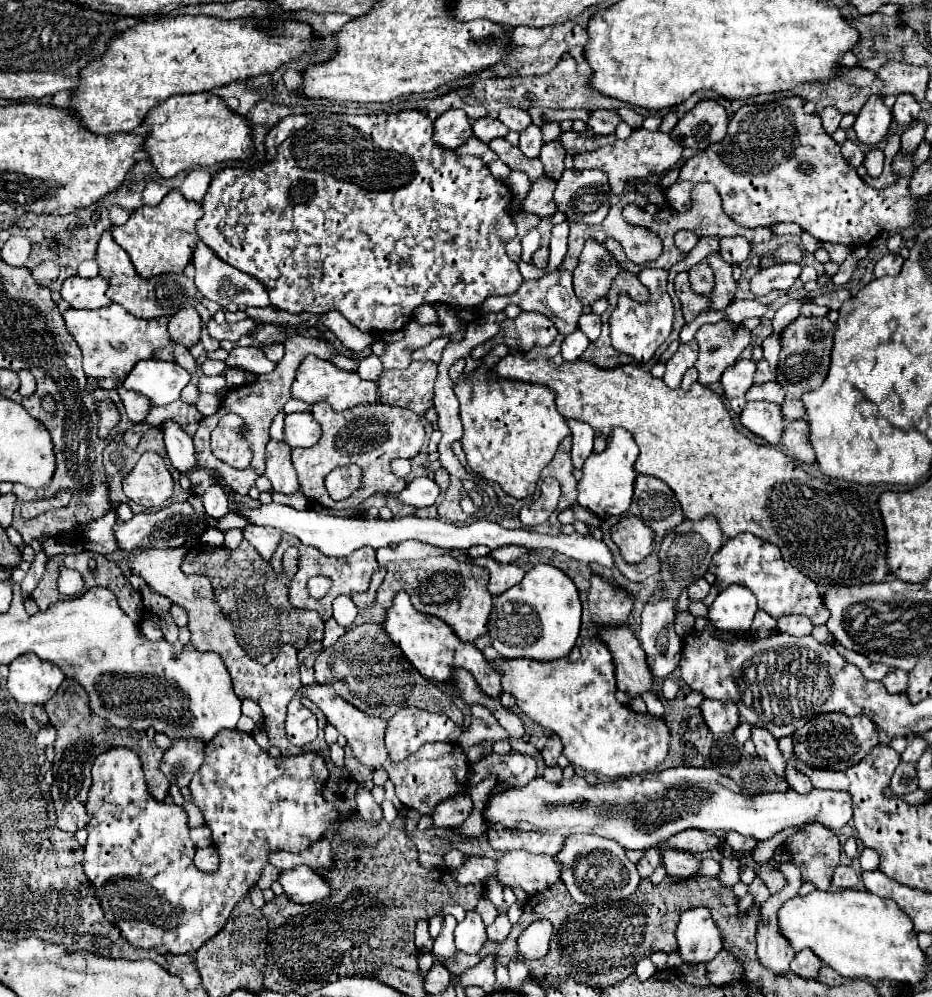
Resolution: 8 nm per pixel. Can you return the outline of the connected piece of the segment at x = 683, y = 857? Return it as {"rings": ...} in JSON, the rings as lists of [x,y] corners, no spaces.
{"rings":[[[659,849],[663,867],[667,869],[667,875],[673,877],[693,877],[699,869],[699,861],[693,853],[681,853],[681,849]]]}

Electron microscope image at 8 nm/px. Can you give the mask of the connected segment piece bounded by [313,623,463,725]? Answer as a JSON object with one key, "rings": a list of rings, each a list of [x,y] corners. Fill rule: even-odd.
{"rings":[[[357,625],[349,629],[335,645],[323,649],[315,659],[315,679],[317,683],[327,683],[341,693],[341,697],[353,707],[369,713],[371,717],[389,719],[403,707],[421,707],[431,713],[445,713],[457,725],[463,723],[461,711],[453,701],[429,679],[425,679],[407,657],[393,645],[381,625]]]}

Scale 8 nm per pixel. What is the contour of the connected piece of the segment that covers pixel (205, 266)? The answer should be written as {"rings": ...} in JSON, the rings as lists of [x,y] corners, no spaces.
{"rings":[[[201,241],[197,243],[195,253],[193,253],[193,265],[197,269],[195,285],[203,293],[203,297],[217,301],[223,307],[229,303],[235,303],[235,305],[242,307],[267,307],[271,305],[264,285],[261,285],[255,277],[241,273],[239,269],[233,269],[231,265],[225,265],[225,261],[221,261],[217,255],[213,255],[213,251],[207,245],[203,245]]]}

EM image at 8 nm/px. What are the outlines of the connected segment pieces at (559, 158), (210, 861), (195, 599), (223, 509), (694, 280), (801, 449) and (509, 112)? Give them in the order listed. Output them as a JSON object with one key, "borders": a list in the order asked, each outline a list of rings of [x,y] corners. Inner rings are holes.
{"borders":[[[[551,141],[551,143],[545,143],[543,149],[541,149],[541,155],[539,155],[541,163],[545,165],[545,175],[551,177],[551,179],[559,179],[561,173],[563,173],[563,159],[565,159],[565,149],[559,141]]],[[[205,847],[205,849],[197,849],[195,851],[195,865],[201,871],[217,871],[219,869],[219,857],[217,851],[213,847]]],[[[117,547],[115,553],[121,553],[125,563],[129,565],[131,573],[141,575],[153,591],[169,597],[173,603],[177,603],[177,605],[187,609],[187,613],[189,613],[189,623],[187,625],[189,625],[189,631],[191,631],[193,647],[199,649],[199,651],[215,651],[223,659],[225,667],[231,673],[235,695],[239,699],[249,697],[261,707],[261,711],[263,711],[263,727],[265,727],[265,731],[269,735],[269,741],[271,741],[271,745],[281,749],[283,757],[315,751],[315,753],[319,753],[325,759],[325,765],[329,769],[329,777],[327,777],[327,783],[325,783],[325,789],[323,789],[323,797],[329,803],[333,803],[333,807],[339,811],[341,817],[353,815],[357,811],[357,805],[355,805],[357,783],[353,781],[353,777],[349,775],[347,769],[343,769],[343,771],[335,769],[335,765],[329,761],[327,749],[323,745],[325,741],[319,737],[319,739],[315,739],[315,743],[305,745],[305,747],[298,747],[287,741],[287,735],[285,735],[285,711],[287,711],[287,705],[293,699],[297,687],[301,685],[297,649],[293,645],[281,645],[280,653],[267,665],[261,665],[255,659],[251,659],[245,653],[245,649],[237,643],[231,623],[227,621],[227,617],[221,613],[217,603],[213,601],[213,589],[211,589],[209,579],[203,577],[203,575],[187,575],[187,573],[181,571],[181,563],[183,563],[183,557],[187,553],[185,547],[177,547],[177,549],[133,549],[133,553]]],[[[213,485],[213,489],[207,489],[207,491],[201,495],[201,501],[203,501],[203,507],[205,507],[207,515],[211,515],[211,517],[215,517],[215,519],[221,519],[223,515],[229,513],[225,491],[223,491],[219,485]]],[[[699,261],[695,267],[691,267],[689,271],[689,281],[691,281],[691,289],[695,293],[711,293],[713,291],[713,271],[709,269],[707,261]]],[[[797,419],[797,421],[787,423],[779,443],[801,463],[815,463],[815,453],[809,443],[809,429],[807,429],[805,419]]],[[[505,107],[499,111],[499,121],[503,121],[507,125],[507,129],[511,131],[523,131],[525,127],[531,125],[531,117],[527,111],[517,109],[517,107]]]]}

